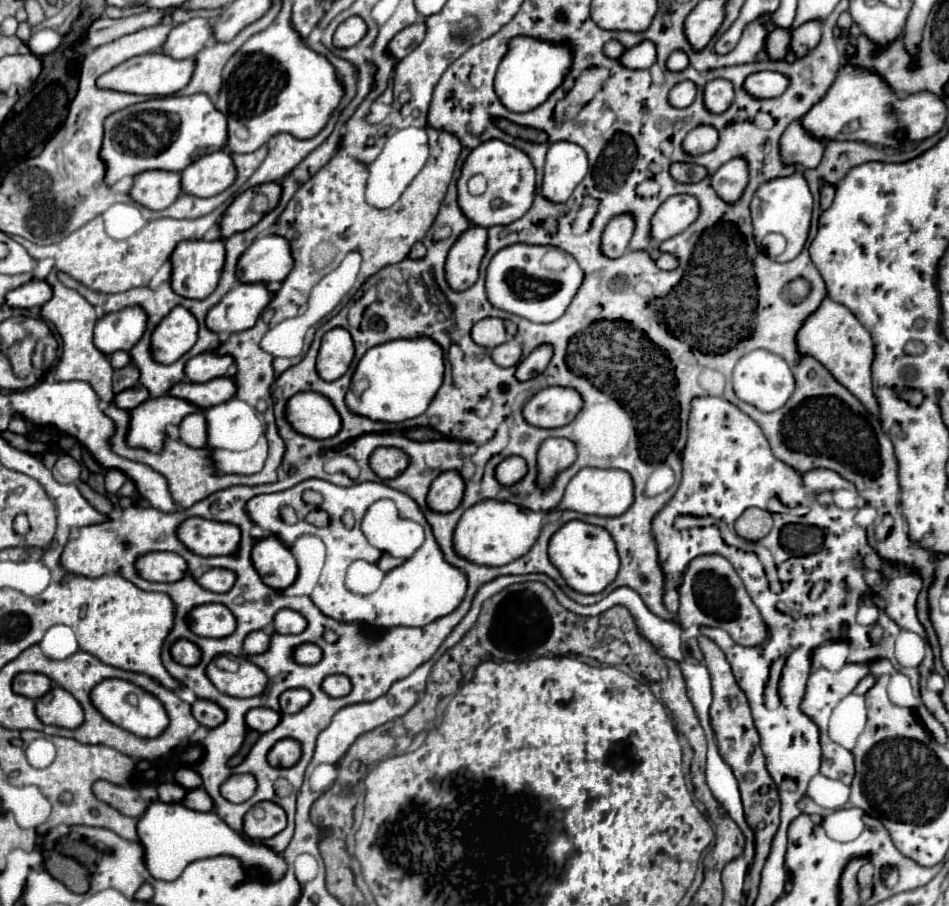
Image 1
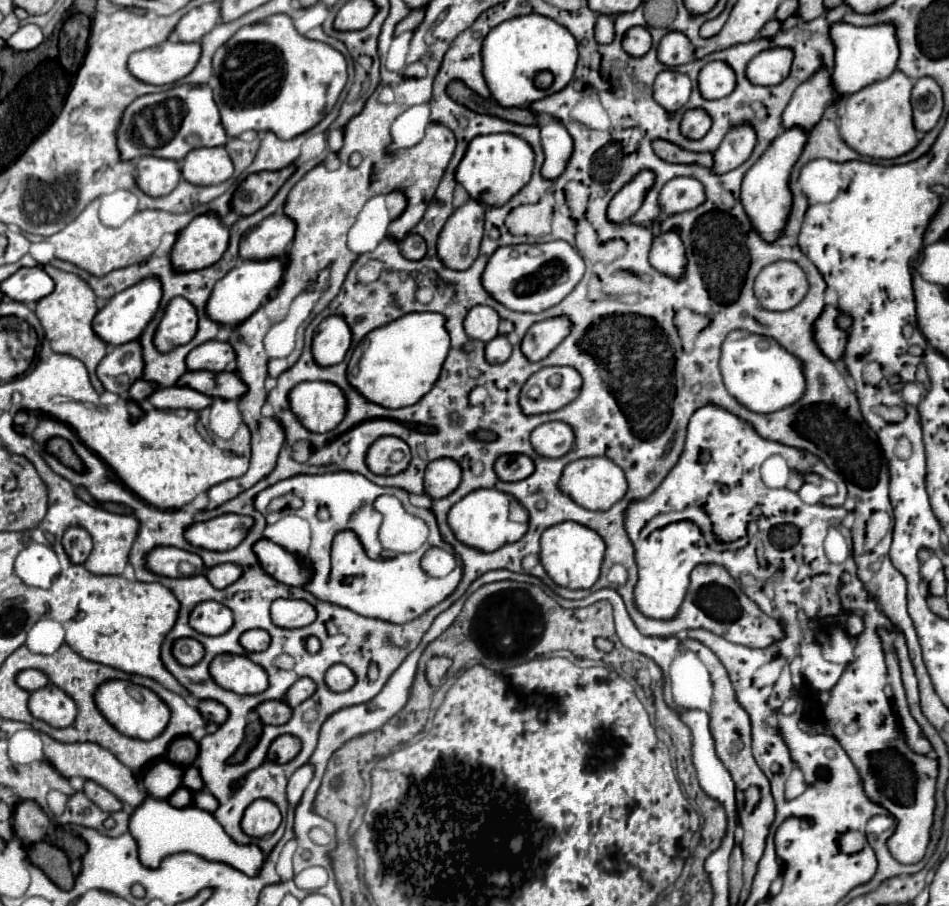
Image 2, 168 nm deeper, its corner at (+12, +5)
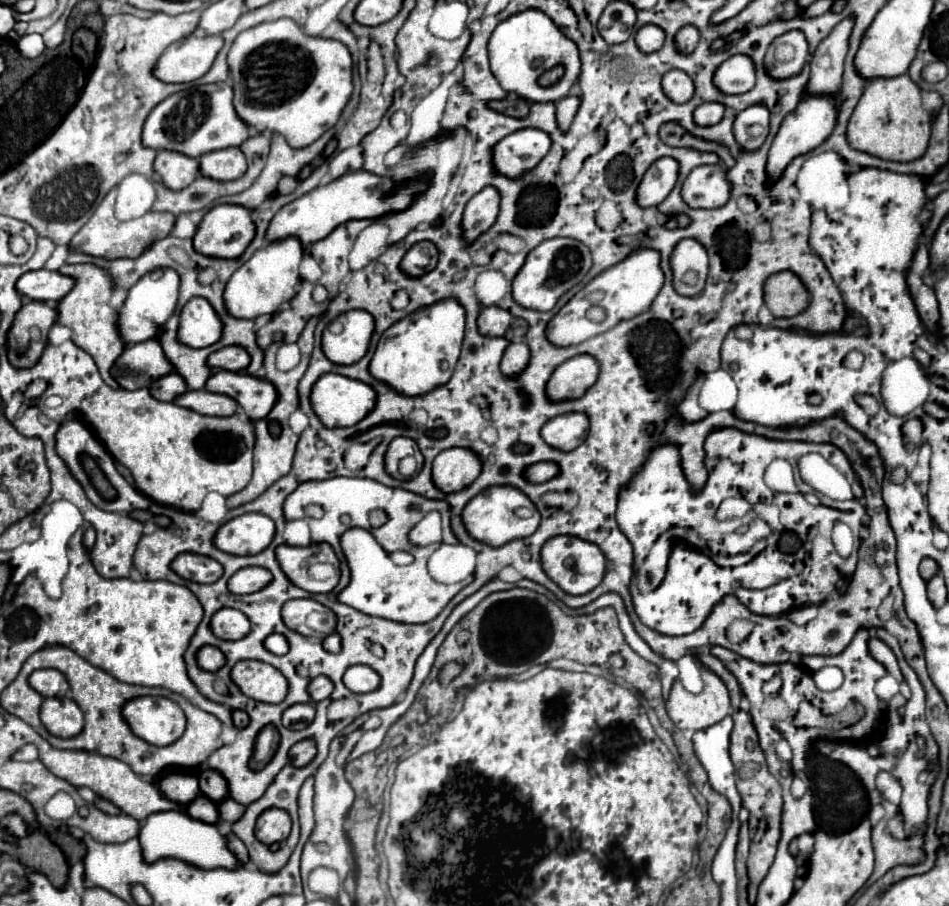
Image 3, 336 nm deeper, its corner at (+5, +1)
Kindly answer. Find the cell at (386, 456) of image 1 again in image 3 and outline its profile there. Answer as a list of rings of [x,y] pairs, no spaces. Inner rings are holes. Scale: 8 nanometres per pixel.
[[[395,437],[391,443],[389,443],[389,449],[385,453],[385,469],[389,471],[389,475],[393,475],[395,479],[405,479],[401,473],[399,473],[399,461],[407,455],[413,455],[417,459],[417,469],[423,467],[423,455],[417,447],[417,443],[409,437]]]

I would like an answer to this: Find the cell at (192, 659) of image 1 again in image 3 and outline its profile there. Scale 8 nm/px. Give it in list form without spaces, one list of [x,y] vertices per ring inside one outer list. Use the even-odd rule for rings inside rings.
[[[203,647],[197,653],[197,663],[201,663],[205,671],[219,671],[225,665],[225,655],[217,647]]]

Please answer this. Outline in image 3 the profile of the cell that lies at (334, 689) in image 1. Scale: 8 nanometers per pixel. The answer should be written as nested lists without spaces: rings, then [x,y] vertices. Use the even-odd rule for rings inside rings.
[[[367,665],[349,667],[343,675],[343,681],[353,693],[369,693],[369,691],[375,691],[381,685],[379,673],[371,667],[367,667]]]

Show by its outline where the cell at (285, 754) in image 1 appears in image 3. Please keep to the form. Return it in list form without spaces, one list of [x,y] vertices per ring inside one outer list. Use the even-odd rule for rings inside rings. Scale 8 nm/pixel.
[[[303,739],[299,743],[295,743],[289,751],[289,761],[293,767],[305,767],[313,761],[313,757],[317,755],[317,747],[315,741],[311,739]]]

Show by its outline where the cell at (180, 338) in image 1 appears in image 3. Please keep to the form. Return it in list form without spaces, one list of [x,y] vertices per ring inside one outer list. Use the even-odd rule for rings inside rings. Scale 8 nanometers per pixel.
[[[193,297],[181,311],[179,339],[189,347],[209,347],[221,339],[223,323],[211,303],[203,297]]]

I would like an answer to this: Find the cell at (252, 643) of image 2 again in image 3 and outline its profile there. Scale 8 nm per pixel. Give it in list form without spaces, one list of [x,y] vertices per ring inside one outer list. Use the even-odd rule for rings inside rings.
[[[279,633],[269,635],[269,637],[265,639],[265,647],[267,647],[271,653],[275,653],[275,655],[285,655],[285,653],[289,651],[287,639],[285,639],[283,635],[279,635]]]

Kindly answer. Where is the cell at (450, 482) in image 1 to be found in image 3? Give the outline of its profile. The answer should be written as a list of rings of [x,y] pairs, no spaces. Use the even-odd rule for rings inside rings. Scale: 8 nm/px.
[[[445,449],[433,461],[433,483],[445,493],[455,493],[471,485],[479,477],[481,467],[479,455],[471,449]]]

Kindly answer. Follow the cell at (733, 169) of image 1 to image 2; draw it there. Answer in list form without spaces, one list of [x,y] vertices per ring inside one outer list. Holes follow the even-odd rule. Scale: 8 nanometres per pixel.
[[[738,125],[728,131],[720,147],[712,153],[714,155],[714,167],[712,173],[724,175],[736,167],[740,167],[752,153],[756,143],[754,129],[750,125]]]

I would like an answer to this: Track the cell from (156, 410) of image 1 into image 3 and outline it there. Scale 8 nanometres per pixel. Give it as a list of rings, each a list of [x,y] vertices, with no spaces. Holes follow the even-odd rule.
[[[207,389],[187,391],[179,399],[175,399],[175,403],[181,407],[189,407],[201,415],[215,415],[215,417],[233,415],[237,409],[237,401],[233,397],[227,397],[221,393],[211,393]]]

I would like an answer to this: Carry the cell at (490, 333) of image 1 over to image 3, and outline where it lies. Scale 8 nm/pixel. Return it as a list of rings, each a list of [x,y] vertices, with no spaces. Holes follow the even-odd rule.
[[[485,307],[479,315],[479,331],[487,337],[501,337],[509,329],[513,315],[501,307]]]

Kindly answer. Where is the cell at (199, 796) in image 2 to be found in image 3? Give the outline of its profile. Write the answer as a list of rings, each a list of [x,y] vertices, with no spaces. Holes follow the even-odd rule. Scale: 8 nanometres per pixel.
[[[227,797],[225,801],[219,803],[219,815],[221,815],[221,819],[225,819],[229,823],[235,823],[237,819],[241,819],[243,813],[245,813],[245,805],[233,801],[231,797]]]

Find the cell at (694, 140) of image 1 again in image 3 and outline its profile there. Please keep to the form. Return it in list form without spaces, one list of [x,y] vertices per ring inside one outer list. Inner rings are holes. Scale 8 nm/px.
[[[707,101],[695,109],[693,117],[695,117],[697,125],[713,125],[723,119],[723,113],[725,113],[725,105],[715,103],[715,101]]]

